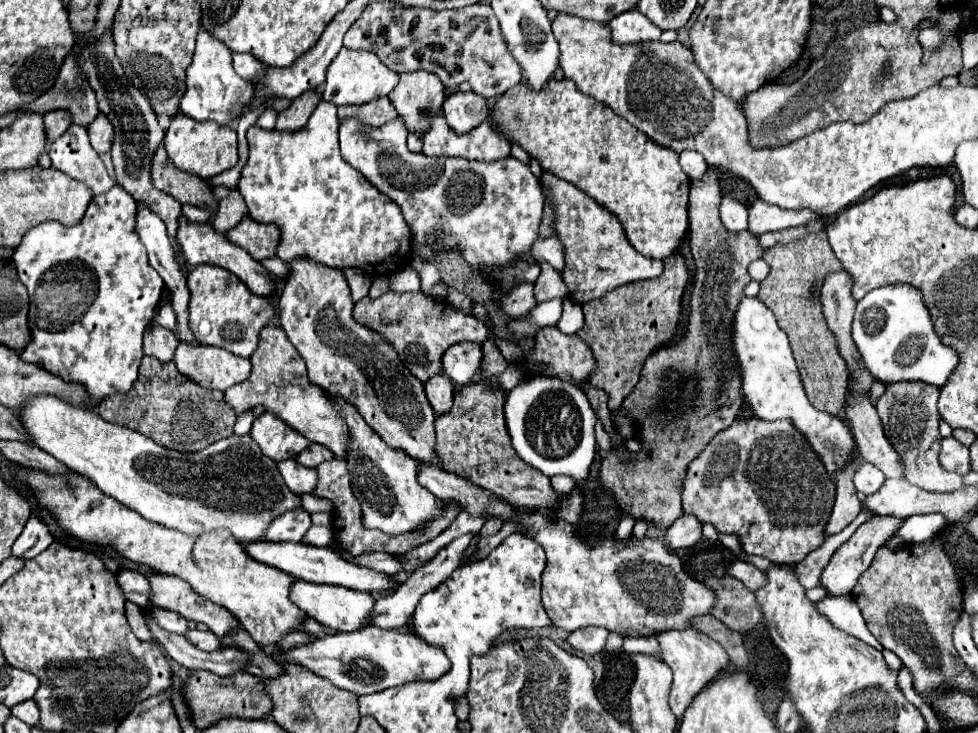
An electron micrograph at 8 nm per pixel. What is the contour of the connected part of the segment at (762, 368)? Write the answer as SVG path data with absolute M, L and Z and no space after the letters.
M744 298L736 310L734 322L734 350L742 370L744 400L752 408L756 418L780 420L792 418L796 428L810 440L812 448L818 452L820 460L834 474L844 466L850 452L854 452L854 440L848 426L826 412L818 412L806 398L800 382L800 374L794 359L788 337L776 324L774 314L758 298Z

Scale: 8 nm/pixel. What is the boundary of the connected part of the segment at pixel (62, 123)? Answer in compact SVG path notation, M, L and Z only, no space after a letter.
M52 110L48 114L44 114L44 124L46 124L46 136L48 142L54 142L58 136L64 134L64 130L72 124L72 118L68 116L68 112L62 110Z

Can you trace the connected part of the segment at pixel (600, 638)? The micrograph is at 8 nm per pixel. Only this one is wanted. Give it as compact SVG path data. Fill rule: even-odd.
M588 626L582 630L576 630L568 636L568 644L572 644L576 650L584 654L600 654L604 652L604 644L608 640L608 630L598 626Z

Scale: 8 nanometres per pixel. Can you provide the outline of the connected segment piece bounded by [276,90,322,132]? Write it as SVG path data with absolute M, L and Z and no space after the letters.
M308 90L304 94L300 94L296 100L292 100L288 110L282 110L278 114L276 130L282 130L282 132L300 130L308 122L310 114L314 112L314 108L320 100L322 100L322 94L318 90Z

